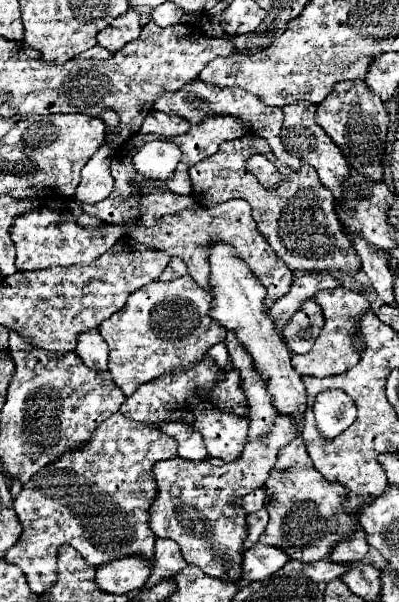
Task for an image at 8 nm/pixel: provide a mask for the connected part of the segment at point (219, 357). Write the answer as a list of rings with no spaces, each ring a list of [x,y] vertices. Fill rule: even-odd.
[[[219,342],[219,344],[215,344],[215,346],[211,346],[209,348],[209,352],[207,352],[219,366],[221,366],[221,370],[224,370],[229,362],[230,356],[227,349],[227,344],[225,342]]]

